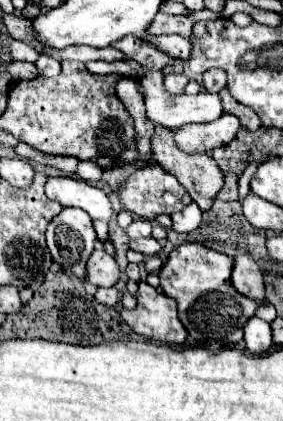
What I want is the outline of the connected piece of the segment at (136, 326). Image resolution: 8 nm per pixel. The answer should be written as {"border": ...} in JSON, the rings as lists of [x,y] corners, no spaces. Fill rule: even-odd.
{"border":[[[138,284],[134,310],[122,310],[122,320],[136,332],[150,340],[160,340],[164,344],[184,344],[188,332],[180,326],[176,302],[166,294],[158,294],[150,284]],[[140,316],[148,326],[140,326]]]}

